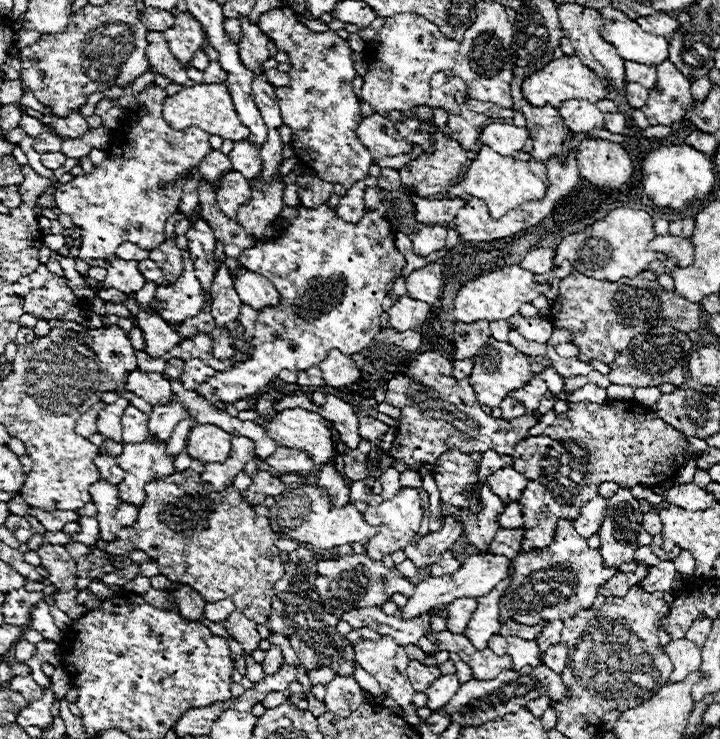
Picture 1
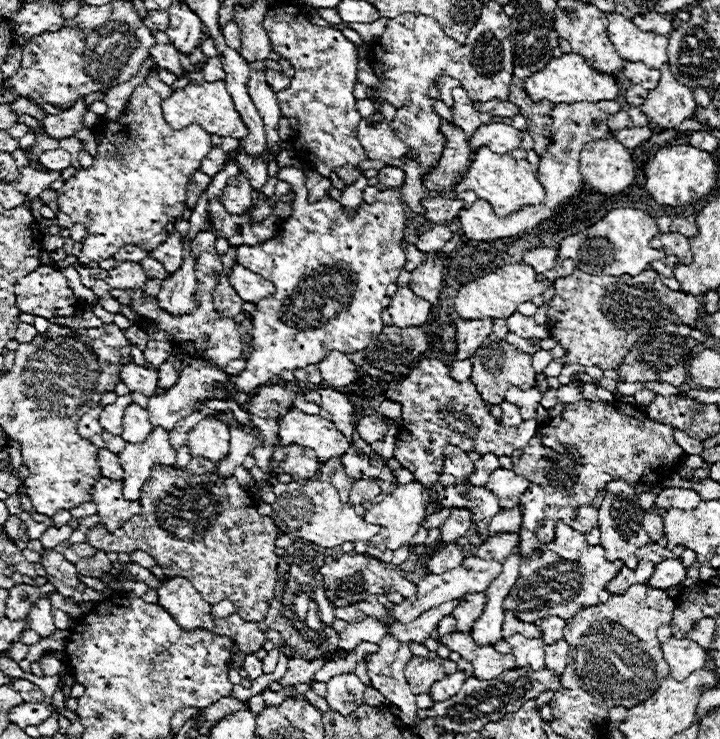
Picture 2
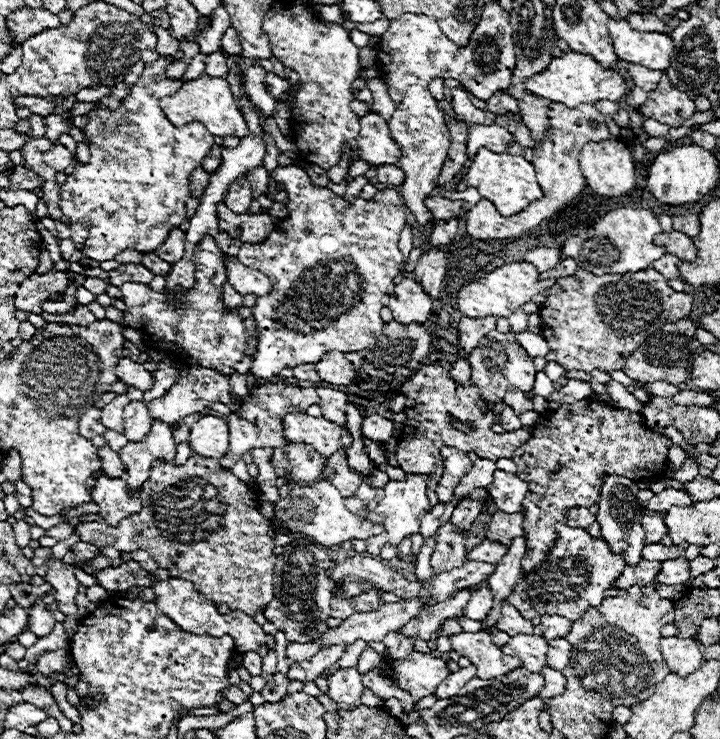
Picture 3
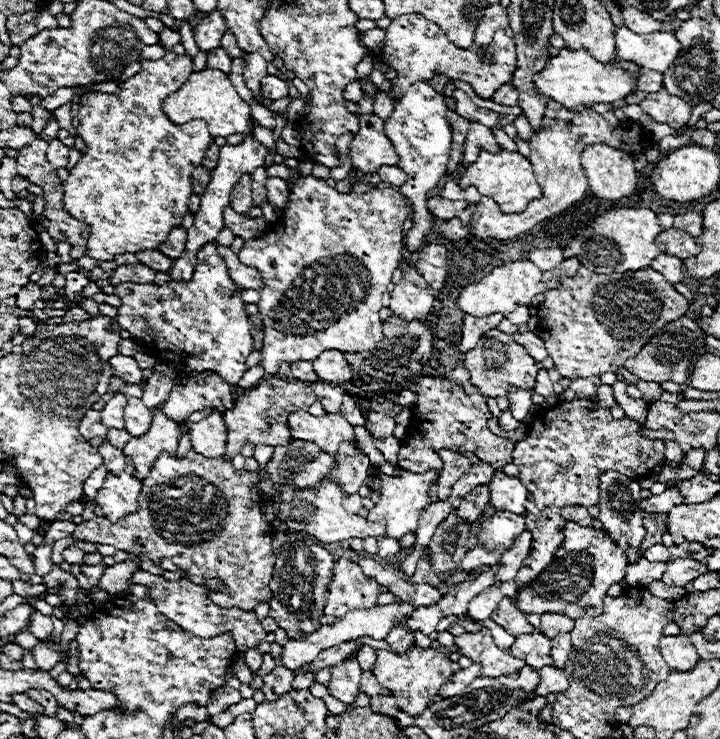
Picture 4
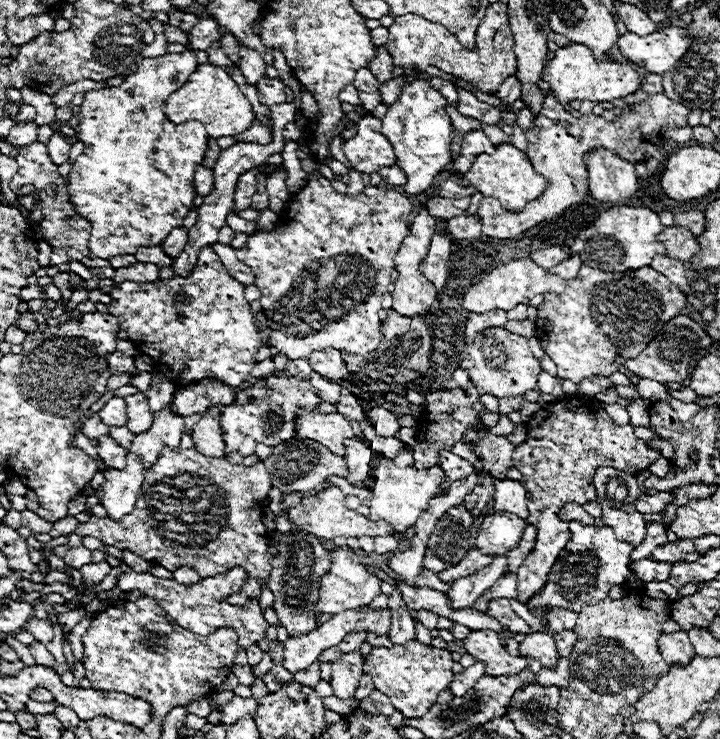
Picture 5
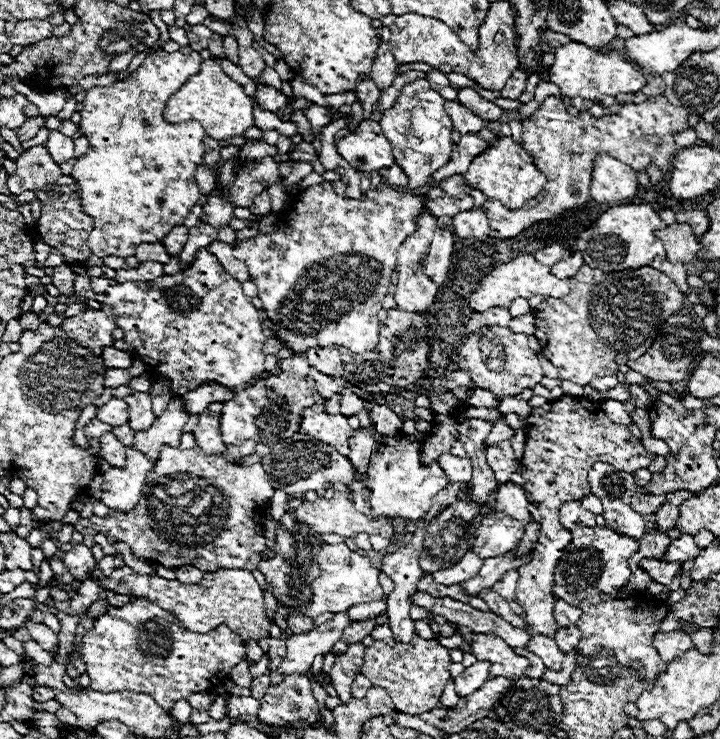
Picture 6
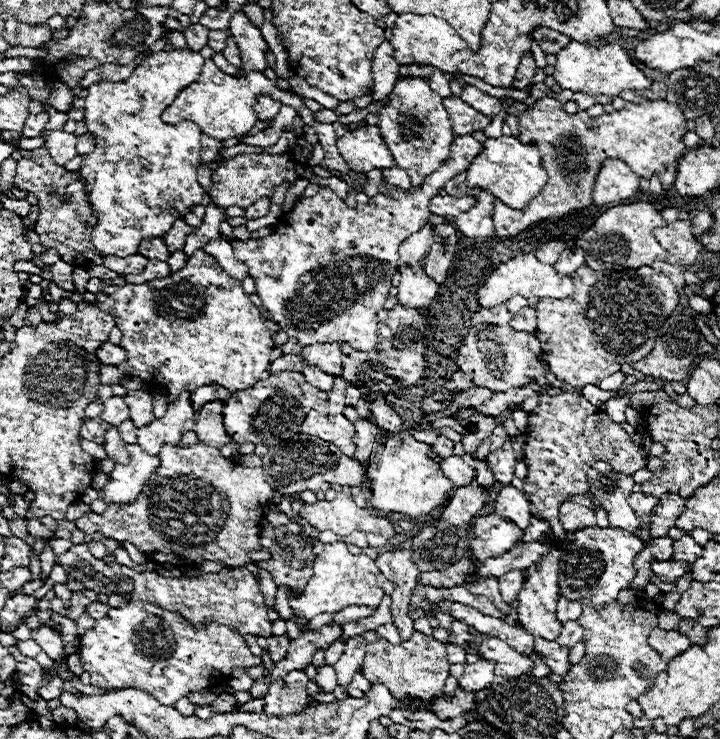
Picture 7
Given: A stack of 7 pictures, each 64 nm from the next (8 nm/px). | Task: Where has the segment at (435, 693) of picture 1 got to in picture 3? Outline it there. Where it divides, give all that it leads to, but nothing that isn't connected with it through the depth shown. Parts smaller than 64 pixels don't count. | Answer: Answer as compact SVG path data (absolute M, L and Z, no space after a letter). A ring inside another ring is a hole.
M470 666L470 668L462 668L462 670L450 674L448 678L444 678L444 680L440 682L440 686L436 688L434 696L436 696L438 700L452 698L452 696L456 696L458 690L460 690L470 678L474 678L474 676L476 676L476 668L474 668L474 666Z

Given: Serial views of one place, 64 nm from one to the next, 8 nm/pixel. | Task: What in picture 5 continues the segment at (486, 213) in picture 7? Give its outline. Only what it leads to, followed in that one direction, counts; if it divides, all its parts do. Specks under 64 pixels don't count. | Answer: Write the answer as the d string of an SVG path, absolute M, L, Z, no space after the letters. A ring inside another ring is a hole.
M460 214L458 218L452 218L446 222L446 232L452 236L452 238L458 238L458 240L476 240L480 238L480 228L482 224L478 222L476 216L464 216Z

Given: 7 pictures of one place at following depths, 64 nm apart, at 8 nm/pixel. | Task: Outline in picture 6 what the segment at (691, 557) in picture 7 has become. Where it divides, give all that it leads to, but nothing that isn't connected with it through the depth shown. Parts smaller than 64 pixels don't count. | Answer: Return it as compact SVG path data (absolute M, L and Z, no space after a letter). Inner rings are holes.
M684 534L678 540L672 540L666 554L662 556L664 562L684 562L688 558L696 558L700 554L700 548L694 544L692 536Z

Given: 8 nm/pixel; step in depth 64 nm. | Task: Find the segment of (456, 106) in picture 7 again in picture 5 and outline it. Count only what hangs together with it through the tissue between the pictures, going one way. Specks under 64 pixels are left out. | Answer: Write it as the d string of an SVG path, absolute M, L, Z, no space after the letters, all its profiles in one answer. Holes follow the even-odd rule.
M446 106L446 112L450 114L450 122L454 122L454 146L452 146L452 154L454 158L460 154L460 142L462 142L462 136L472 130L472 122L474 118L466 118L462 114L458 114L456 106Z

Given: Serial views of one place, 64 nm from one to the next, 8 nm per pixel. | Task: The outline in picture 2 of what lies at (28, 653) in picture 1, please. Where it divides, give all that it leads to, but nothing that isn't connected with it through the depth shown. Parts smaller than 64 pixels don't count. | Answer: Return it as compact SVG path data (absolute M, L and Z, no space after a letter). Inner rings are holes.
M14 642L14 646L8 650L8 656L14 660L14 662L20 662L20 660L24 660L26 658L26 654L28 654L28 644L22 644L22 642Z

